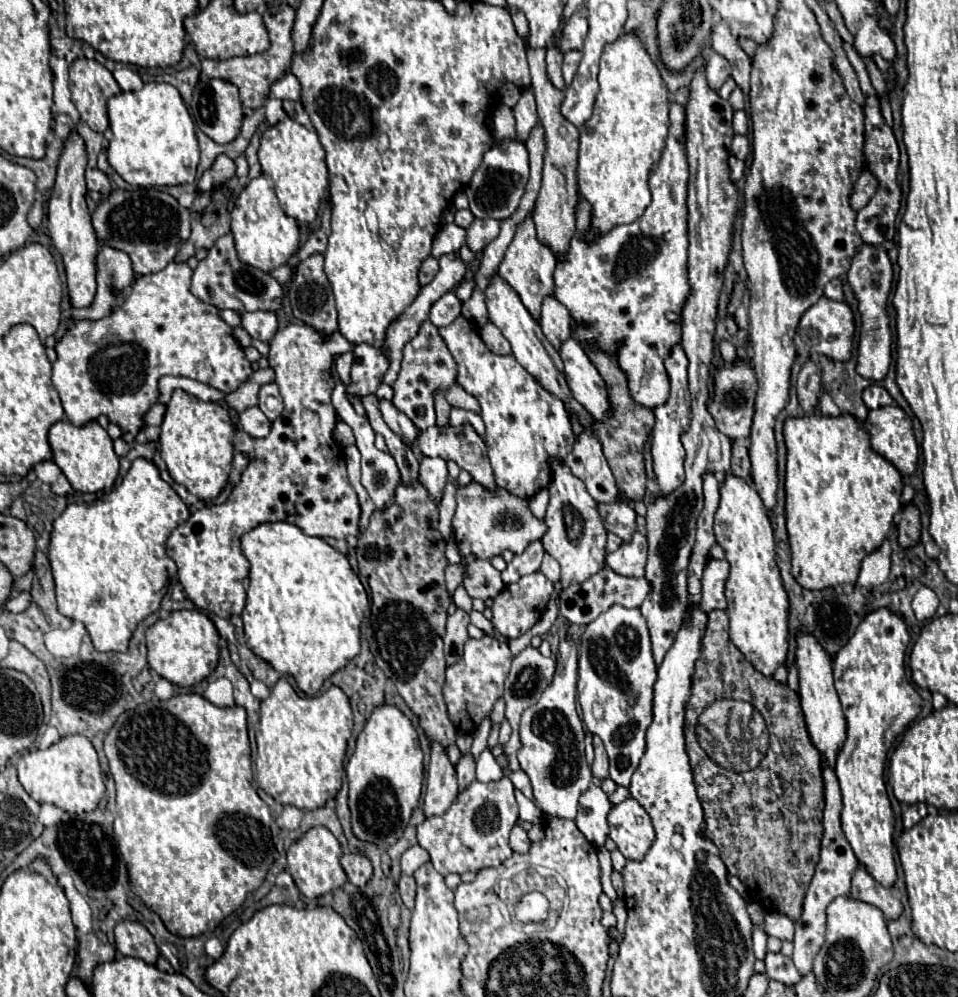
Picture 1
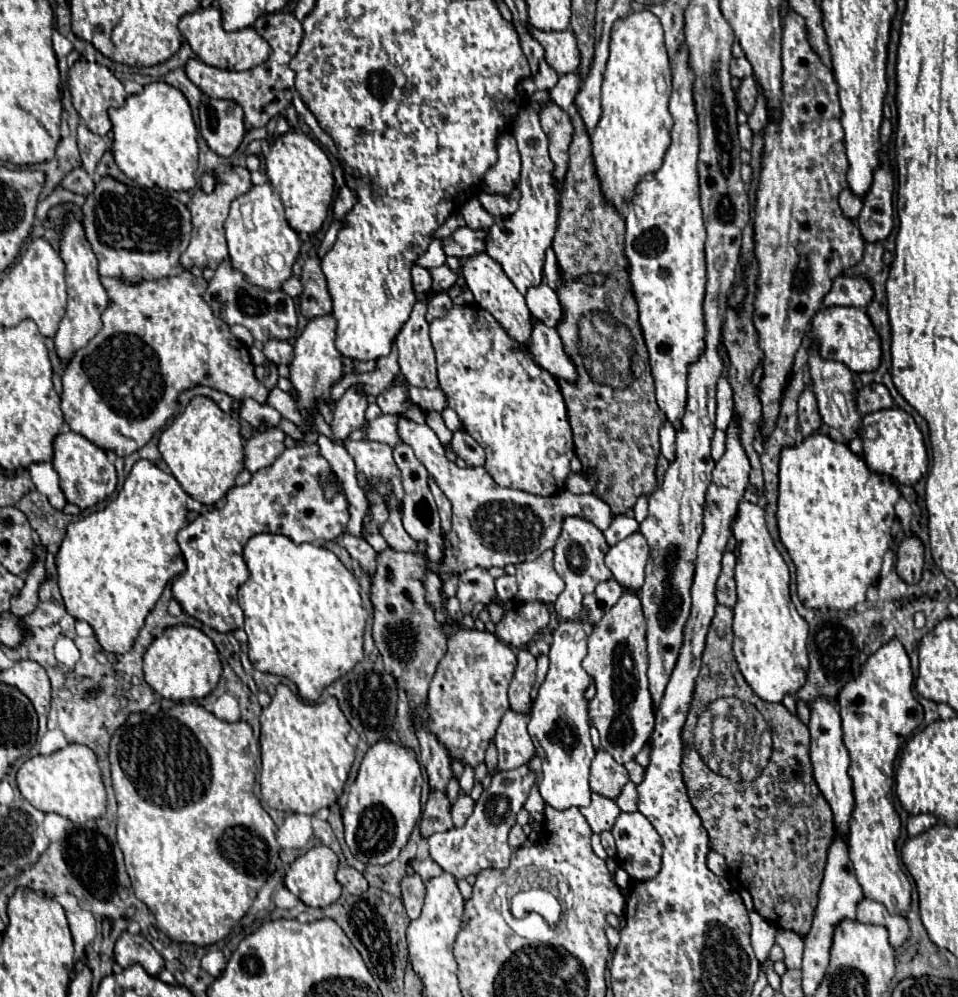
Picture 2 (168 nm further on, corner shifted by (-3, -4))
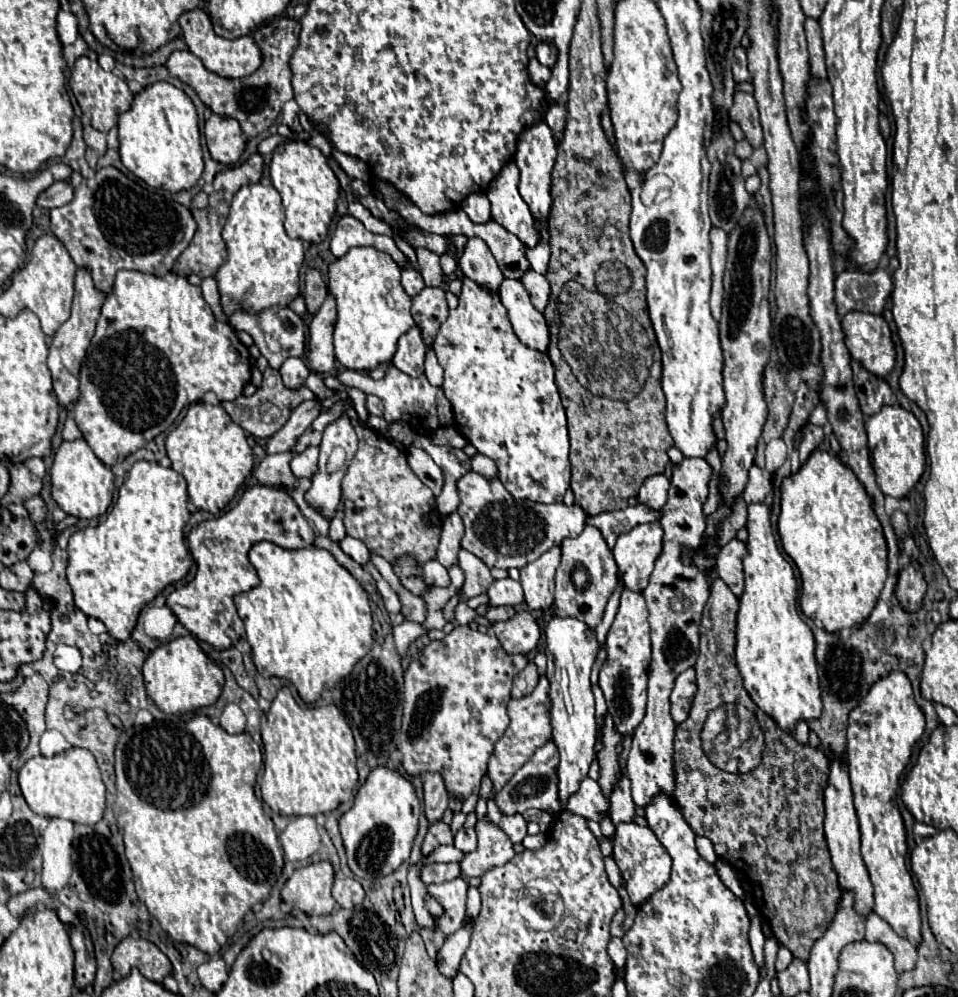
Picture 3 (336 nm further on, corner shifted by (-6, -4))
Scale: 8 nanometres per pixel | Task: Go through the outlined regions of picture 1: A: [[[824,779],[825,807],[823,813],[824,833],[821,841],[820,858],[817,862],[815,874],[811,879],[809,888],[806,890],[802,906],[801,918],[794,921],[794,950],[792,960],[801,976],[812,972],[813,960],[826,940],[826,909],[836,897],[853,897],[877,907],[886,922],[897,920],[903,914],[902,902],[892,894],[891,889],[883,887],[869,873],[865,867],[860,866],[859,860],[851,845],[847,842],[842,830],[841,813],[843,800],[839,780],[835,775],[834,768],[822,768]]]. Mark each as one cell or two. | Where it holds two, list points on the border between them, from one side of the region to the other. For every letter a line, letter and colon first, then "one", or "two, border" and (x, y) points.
A: two, border (860, 866), (852, 875), (849, 890), (850, 896)

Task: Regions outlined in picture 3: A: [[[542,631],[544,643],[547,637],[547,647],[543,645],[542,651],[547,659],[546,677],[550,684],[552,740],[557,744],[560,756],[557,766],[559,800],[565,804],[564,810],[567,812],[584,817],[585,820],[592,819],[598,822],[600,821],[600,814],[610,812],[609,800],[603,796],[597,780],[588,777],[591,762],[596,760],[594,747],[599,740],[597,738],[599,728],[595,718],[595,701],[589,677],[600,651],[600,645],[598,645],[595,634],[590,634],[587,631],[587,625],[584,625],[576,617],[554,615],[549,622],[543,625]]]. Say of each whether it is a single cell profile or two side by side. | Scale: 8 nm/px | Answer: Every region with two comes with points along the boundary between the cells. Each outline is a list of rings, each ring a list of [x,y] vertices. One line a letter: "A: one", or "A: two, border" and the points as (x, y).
A: two, border (587, 776), (578, 783), (578, 787), (568, 797), (565, 804)

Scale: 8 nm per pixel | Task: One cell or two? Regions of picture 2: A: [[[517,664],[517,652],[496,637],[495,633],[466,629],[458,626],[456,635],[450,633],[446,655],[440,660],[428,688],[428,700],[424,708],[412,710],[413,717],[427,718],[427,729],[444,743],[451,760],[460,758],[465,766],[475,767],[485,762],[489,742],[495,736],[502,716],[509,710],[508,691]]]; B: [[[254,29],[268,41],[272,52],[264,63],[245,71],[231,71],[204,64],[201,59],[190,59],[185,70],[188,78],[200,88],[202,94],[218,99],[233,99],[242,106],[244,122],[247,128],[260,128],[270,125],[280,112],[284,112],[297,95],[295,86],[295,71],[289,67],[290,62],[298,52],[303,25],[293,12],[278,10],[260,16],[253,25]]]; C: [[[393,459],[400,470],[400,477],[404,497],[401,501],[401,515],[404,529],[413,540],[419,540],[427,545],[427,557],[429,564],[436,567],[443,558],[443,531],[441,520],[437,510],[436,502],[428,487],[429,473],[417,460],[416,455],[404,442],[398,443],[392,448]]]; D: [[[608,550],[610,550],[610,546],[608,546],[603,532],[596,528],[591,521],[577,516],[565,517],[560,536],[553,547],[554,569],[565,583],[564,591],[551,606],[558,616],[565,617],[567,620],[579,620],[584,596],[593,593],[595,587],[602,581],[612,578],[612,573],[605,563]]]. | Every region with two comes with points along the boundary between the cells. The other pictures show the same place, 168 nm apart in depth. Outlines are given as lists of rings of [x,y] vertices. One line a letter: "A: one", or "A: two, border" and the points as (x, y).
A: one
B: one
C: one
D: one

